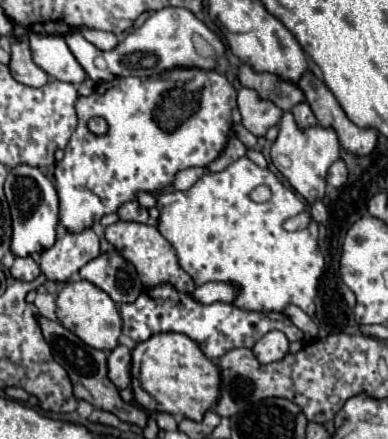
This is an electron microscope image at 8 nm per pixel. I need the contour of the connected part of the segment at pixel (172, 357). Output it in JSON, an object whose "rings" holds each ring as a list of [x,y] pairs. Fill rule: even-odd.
{"rings":[[[156,333],[146,341],[138,341],[130,349],[130,373],[134,401],[154,413],[170,413],[200,421],[204,413],[218,401],[220,373],[218,365],[202,357],[202,351],[190,337],[182,333]]]}

